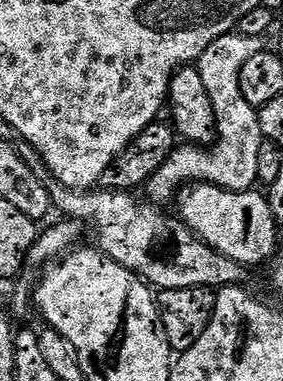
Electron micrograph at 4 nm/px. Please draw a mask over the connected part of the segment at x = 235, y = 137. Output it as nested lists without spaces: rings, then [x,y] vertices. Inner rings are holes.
[[[232,33],[217,37],[217,41],[213,41],[213,45],[205,49],[205,53],[201,53],[197,66],[201,81],[205,81],[209,101],[213,101],[217,138],[209,149],[194,145],[176,146],[165,165],[161,165],[161,169],[157,169],[155,176],[148,181],[145,188],[148,200],[163,205],[166,199],[176,198],[177,189],[196,183],[211,183],[226,191],[250,191],[259,183],[257,156],[261,154],[261,145],[265,140],[261,133],[258,110],[251,107],[245,97],[241,97],[239,78],[245,61],[264,49],[263,39]]]

